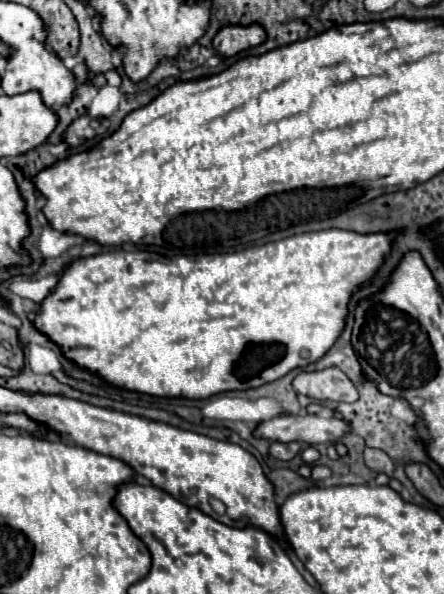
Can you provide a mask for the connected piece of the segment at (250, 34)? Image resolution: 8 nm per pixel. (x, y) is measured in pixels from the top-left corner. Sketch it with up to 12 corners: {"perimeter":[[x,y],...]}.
{"perimeter":[[258,24],[226,26],[214,36],[222,58],[260,46],[266,32]]}

